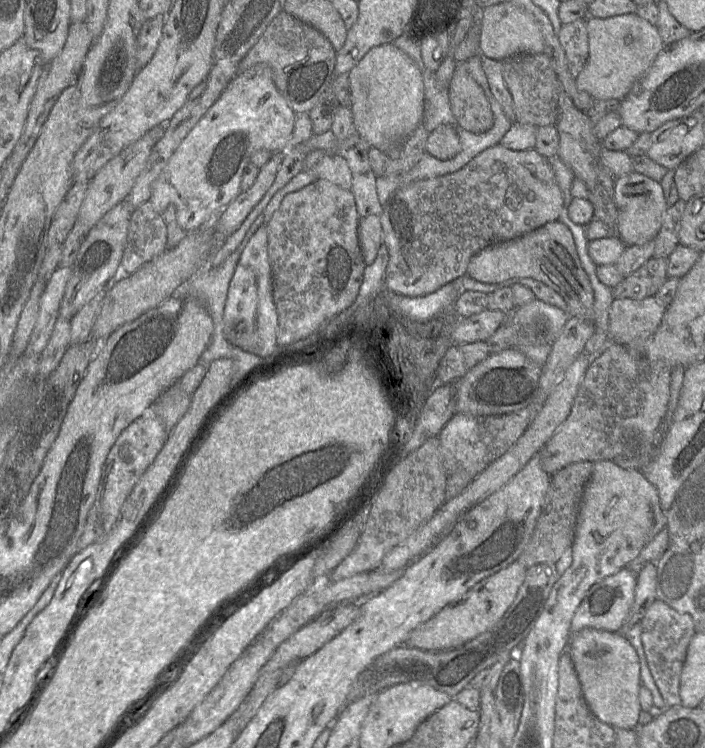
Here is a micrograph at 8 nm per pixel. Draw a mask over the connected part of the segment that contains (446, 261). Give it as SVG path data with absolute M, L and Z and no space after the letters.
M497 144L475 156L460 170L419 180L395 190L382 206L382 243L388 249L385 292L408 297L434 293L467 273L471 258L485 247L518 238L544 224L557 221L563 195L551 166L535 148L515 151Z

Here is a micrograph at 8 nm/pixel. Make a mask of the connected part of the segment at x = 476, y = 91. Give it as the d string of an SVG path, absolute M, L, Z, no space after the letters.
M457 62L449 83L452 114L465 130L481 134L493 126L493 113L481 86L474 80L466 62Z

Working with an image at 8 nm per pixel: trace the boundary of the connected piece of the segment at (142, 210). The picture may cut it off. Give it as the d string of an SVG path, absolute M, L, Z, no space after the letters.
M150 202L132 211L120 274L130 275L166 250L167 229Z

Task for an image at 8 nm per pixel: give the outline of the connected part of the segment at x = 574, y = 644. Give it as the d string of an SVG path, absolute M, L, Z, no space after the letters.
M584 628L571 634L567 651L576 670L583 697L591 712L613 728L636 729L641 711L640 665L636 651L620 632Z

